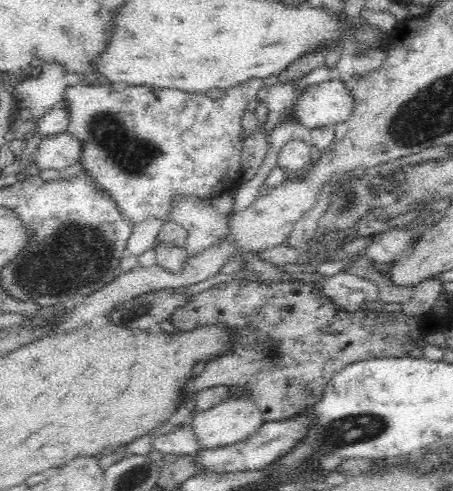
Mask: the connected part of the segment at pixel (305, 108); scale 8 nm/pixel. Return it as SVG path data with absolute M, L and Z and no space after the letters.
M337 77L313 84L292 101L284 115L290 113L308 131L348 121L354 112L351 86Z

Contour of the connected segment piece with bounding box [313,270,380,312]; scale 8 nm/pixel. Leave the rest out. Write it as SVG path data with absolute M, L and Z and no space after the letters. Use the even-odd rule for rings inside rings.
M345 270L325 278L321 285L313 286L334 305L350 312L356 312L368 302L380 299L378 287L370 279L364 279Z

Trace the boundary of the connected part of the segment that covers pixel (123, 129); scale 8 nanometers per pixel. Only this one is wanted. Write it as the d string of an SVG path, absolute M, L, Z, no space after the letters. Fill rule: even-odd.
M261 78L247 80L225 90L224 96L217 100L212 100L203 93L184 92L174 88L152 88L151 86L113 85L110 83L100 85L68 85L64 93L63 100L66 101L66 109L70 111L70 122L65 132L72 137L82 141L82 158L80 165L84 168L84 174L90 175L94 179L95 185L105 192L118 205L121 215L128 221L136 225L146 218L159 218L170 221L170 210L174 206L174 200L178 196L193 196L193 198L211 198L214 195L232 190L241 180L241 152L244 138L242 138L242 117L246 111L249 100L256 100L258 91L265 89L265 84Z

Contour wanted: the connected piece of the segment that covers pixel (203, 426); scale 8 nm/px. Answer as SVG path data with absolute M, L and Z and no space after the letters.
M231 396L208 410L193 412L189 420L192 429L194 429L198 446L202 449L228 447L254 434L265 422L262 412L250 397L233 398Z

